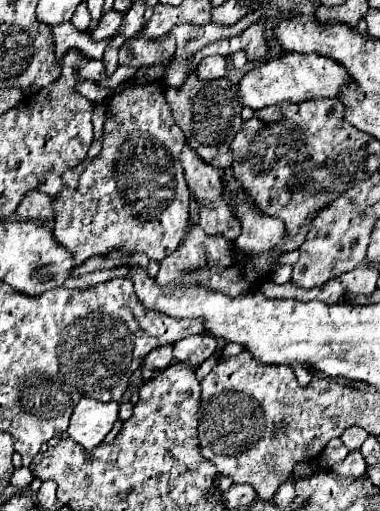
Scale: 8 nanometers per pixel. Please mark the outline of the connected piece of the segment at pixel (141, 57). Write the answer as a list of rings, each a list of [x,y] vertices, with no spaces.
[[[163,36],[157,40],[131,40],[119,52],[119,64],[133,64],[133,66],[153,66],[163,64],[165,60],[173,58],[175,54],[175,38]]]

